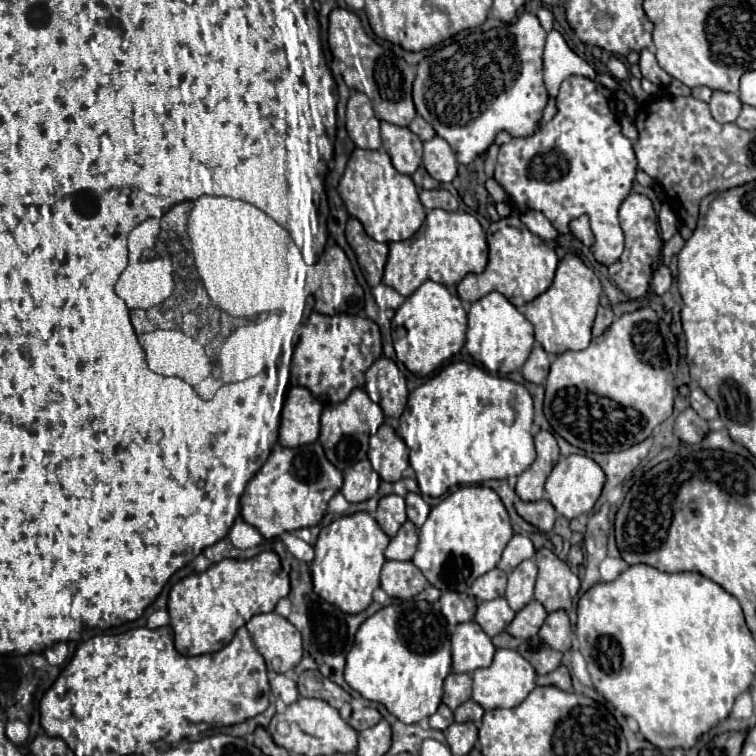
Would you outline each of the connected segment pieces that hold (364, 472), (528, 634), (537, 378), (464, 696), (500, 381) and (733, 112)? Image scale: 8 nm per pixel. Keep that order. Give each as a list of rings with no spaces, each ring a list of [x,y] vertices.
[[[365,458],[345,472],[341,494],[349,502],[363,502],[363,500],[369,500],[377,492],[379,482],[381,482],[379,474],[373,470],[371,462]]]
[[[533,600],[533,602],[529,602],[529,606],[523,606],[517,612],[513,622],[507,626],[507,632],[511,636],[523,638],[523,640],[533,638],[533,636],[537,636],[537,632],[541,628],[541,624],[545,622],[545,618],[547,618],[547,610],[541,606],[541,602]]]
[[[537,346],[531,350],[527,362],[523,364],[521,372],[523,372],[523,378],[533,382],[533,384],[543,384],[547,374],[549,374],[549,366],[551,366],[551,360],[547,356],[547,352],[543,350],[543,346]]]
[[[449,674],[443,684],[443,704],[455,710],[459,704],[471,698],[471,676],[469,674]]]
[[[451,362],[409,394],[405,412],[399,418],[397,434],[411,450],[409,462],[417,474],[421,494],[439,498],[451,486],[505,480],[509,476],[519,476],[521,472],[525,472],[535,460],[531,426],[533,400],[523,384],[517,384],[503,376],[493,376],[477,364]]]
[[[715,90],[709,100],[709,108],[711,108],[711,114],[717,122],[727,124],[727,122],[735,122],[735,118],[739,116],[741,100],[737,94]]]

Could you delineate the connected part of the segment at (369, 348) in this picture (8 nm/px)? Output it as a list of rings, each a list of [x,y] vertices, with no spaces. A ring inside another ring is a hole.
[[[313,312],[301,328],[301,338],[293,352],[289,384],[309,388],[321,404],[343,402],[355,386],[365,386],[365,370],[381,356],[381,332],[373,320],[349,314],[325,316]]]

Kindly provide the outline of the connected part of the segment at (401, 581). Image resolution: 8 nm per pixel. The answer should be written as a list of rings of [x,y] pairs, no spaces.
[[[387,560],[381,570],[381,588],[391,598],[409,600],[417,596],[427,584],[427,578],[421,574],[421,570],[417,570],[413,562]]]

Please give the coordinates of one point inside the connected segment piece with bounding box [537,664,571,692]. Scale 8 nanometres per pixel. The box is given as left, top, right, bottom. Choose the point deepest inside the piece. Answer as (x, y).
(561, 678)

